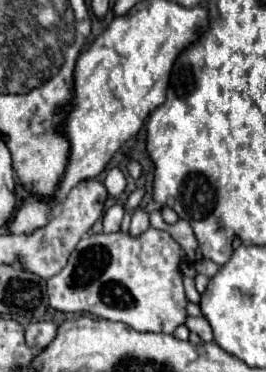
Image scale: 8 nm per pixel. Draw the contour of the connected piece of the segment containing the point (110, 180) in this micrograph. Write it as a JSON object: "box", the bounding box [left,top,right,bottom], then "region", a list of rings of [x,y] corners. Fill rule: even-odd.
{"box":[105,168,125,196],"region":[[[111,168],[105,176],[105,188],[109,190],[111,196],[119,196],[123,190],[125,190],[125,176],[119,168]]]}

